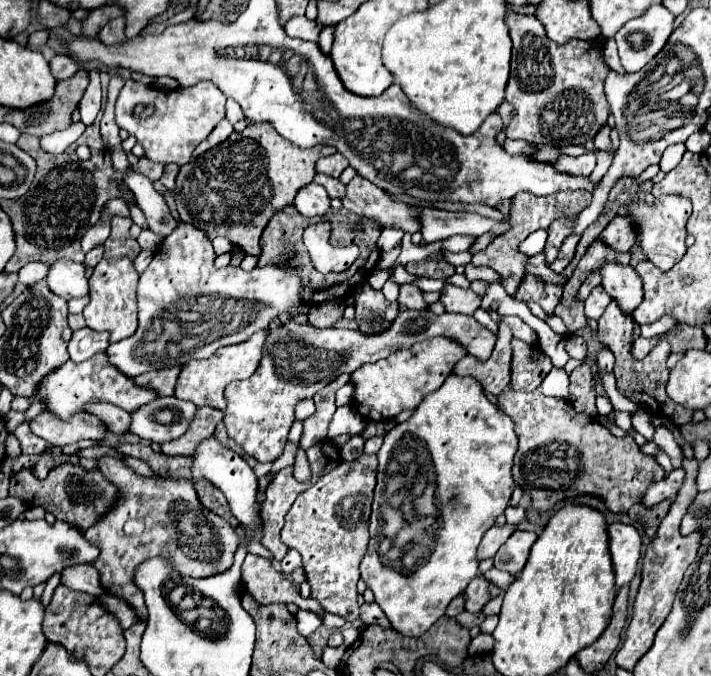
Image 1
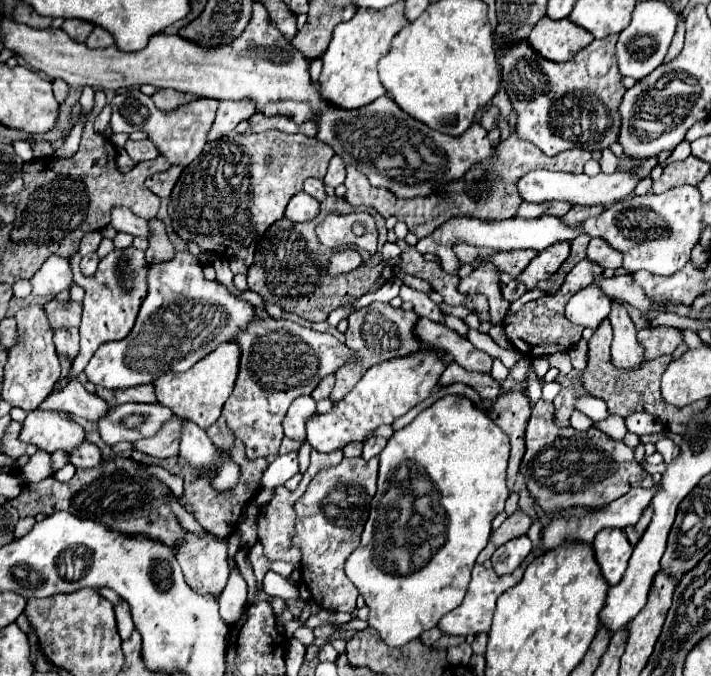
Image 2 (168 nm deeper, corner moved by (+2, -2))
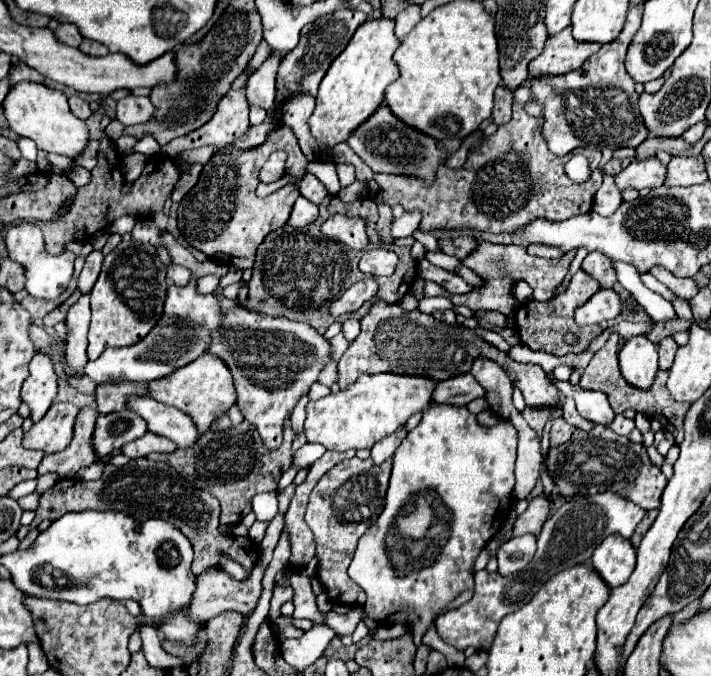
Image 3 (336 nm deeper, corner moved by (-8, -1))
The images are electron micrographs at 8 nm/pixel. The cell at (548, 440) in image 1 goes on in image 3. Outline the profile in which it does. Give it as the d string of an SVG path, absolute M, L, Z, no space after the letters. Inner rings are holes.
M600 424L590 432L576 430L564 446L552 448L546 460L546 468L552 474L562 496L616 490L616 494L624 494L644 510L660 506L660 496L668 482L660 468L650 462L642 444L634 444L626 436L620 436L608 426Z

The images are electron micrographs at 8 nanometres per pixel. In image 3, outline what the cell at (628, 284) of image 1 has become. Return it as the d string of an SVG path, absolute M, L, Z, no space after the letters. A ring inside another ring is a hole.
M644 336L630 338L620 350L620 372L634 388L650 390L658 372L656 344Z

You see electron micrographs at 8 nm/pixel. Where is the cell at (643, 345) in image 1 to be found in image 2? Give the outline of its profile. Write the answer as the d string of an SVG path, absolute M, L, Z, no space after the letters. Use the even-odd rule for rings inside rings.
M650 327L640 331L638 341L644 347L644 361L650 361L660 355L670 355L684 343L684 333L676 327Z

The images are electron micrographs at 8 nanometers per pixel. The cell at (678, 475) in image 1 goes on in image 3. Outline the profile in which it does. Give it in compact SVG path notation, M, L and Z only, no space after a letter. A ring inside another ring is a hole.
M600 492L592 496L574 496L568 502L564 502L544 524L540 536L538 536L538 550L536 558L520 572L510 576L500 576L498 572L490 574L486 570L480 570L474 574L474 596L466 604L462 604L456 610L450 610L442 614L436 620L438 634L444 642L454 646L456 650L476 648L488 652L496 634L496 628L500 620L520 610L524 604L528 604L534 594L558 572L572 568L576 564L588 564L592 552L596 546L610 534L620 534L624 538L630 538L638 522L644 518L646 510L630 502L628 498L616 494L616 492Z

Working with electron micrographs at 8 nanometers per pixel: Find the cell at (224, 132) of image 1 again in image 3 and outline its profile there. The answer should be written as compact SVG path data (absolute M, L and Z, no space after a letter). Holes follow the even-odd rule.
M272 54L248 80L248 104L250 106L260 106L264 110L272 108L274 102L274 80L276 80L276 70L282 62L280 54Z

